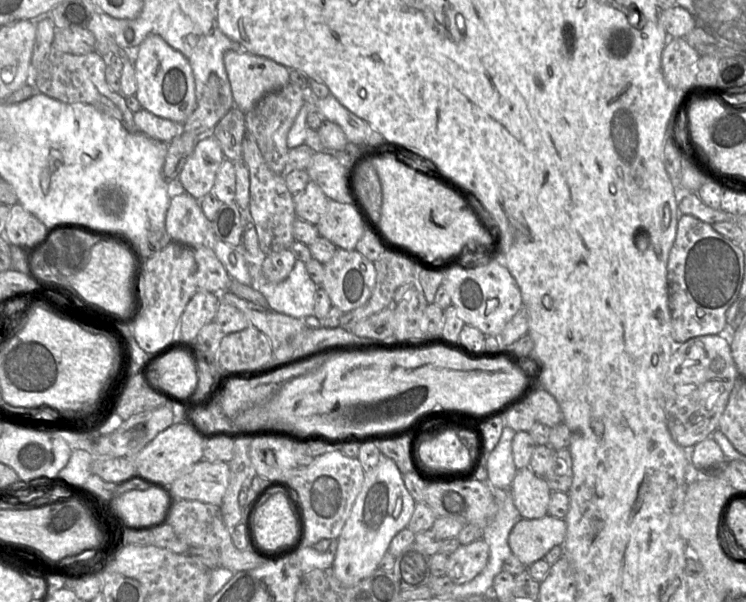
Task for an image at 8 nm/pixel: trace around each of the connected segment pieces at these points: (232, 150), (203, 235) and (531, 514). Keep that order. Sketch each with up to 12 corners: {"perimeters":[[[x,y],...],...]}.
{"perimeters":[[[232,107],[212,134],[225,159],[242,157],[245,114]],[[177,181],[166,214],[172,241],[208,243],[210,220]],[[529,467],[509,490],[521,518],[548,514],[552,491]]]}

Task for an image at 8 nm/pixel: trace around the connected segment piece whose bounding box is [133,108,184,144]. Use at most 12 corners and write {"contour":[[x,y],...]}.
{"contour":[[143,108],[133,114],[140,132],[167,144],[183,124]]}

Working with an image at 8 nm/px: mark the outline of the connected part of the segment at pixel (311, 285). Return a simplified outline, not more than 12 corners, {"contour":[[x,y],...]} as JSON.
{"contour":[[296,260],[288,277],[259,291],[269,308],[299,319],[314,315],[318,286]]}

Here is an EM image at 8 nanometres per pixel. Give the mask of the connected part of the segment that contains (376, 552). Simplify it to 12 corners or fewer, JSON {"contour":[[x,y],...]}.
{"contour":[[381,454],[338,537],[343,586],[378,569],[415,506]]}

